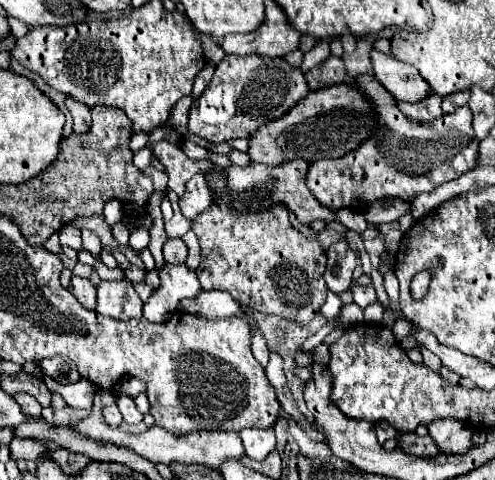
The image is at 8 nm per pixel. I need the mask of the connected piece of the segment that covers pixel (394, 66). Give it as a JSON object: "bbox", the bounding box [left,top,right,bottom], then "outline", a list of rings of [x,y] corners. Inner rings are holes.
{"bbox":[371,51,433,101],"outline":[[[371,51],[371,61],[375,69],[375,79],[397,99],[397,101],[423,101],[433,91],[429,83],[419,75],[419,71],[407,63],[397,61],[391,55]]]}

